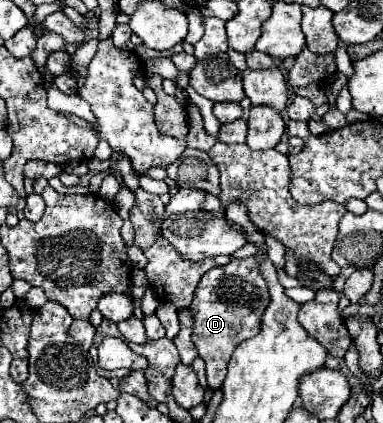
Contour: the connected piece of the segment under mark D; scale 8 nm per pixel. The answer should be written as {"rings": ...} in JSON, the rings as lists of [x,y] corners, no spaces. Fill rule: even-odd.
{"rings":[[[255,258],[231,260],[227,266],[209,270],[199,286],[195,288],[195,296],[191,302],[193,316],[193,344],[197,354],[207,364],[207,384],[211,390],[217,390],[227,376],[227,362],[235,350],[235,346],[259,332],[261,316],[255,316],[255,308],[269,306],[267,282],[259,272],[259,262]]]}

